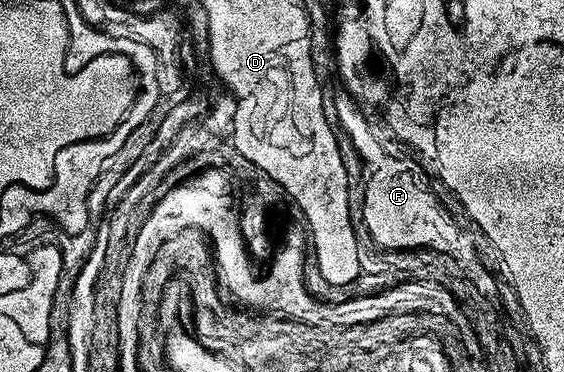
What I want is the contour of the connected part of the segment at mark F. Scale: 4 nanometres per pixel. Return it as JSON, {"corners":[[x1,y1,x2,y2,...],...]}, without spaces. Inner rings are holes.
{"corners":[[349,92,332,101,332,113,337,124,342,124,341,132,358,148,362,161,368,168,374,169,366,181,366,193,362,197,364,219,374,242,387,251,409,251,411,249,428,249,436,253,447,253,460,263,460,267,487,295,493,294,495,274,488,268,480,256,475,242,469,233,454,220,453,216,438,202,436,194,430,190,422,169,406,157,397,157,382,146,380,138,374,134,370,121,358,110,355,98]]}

